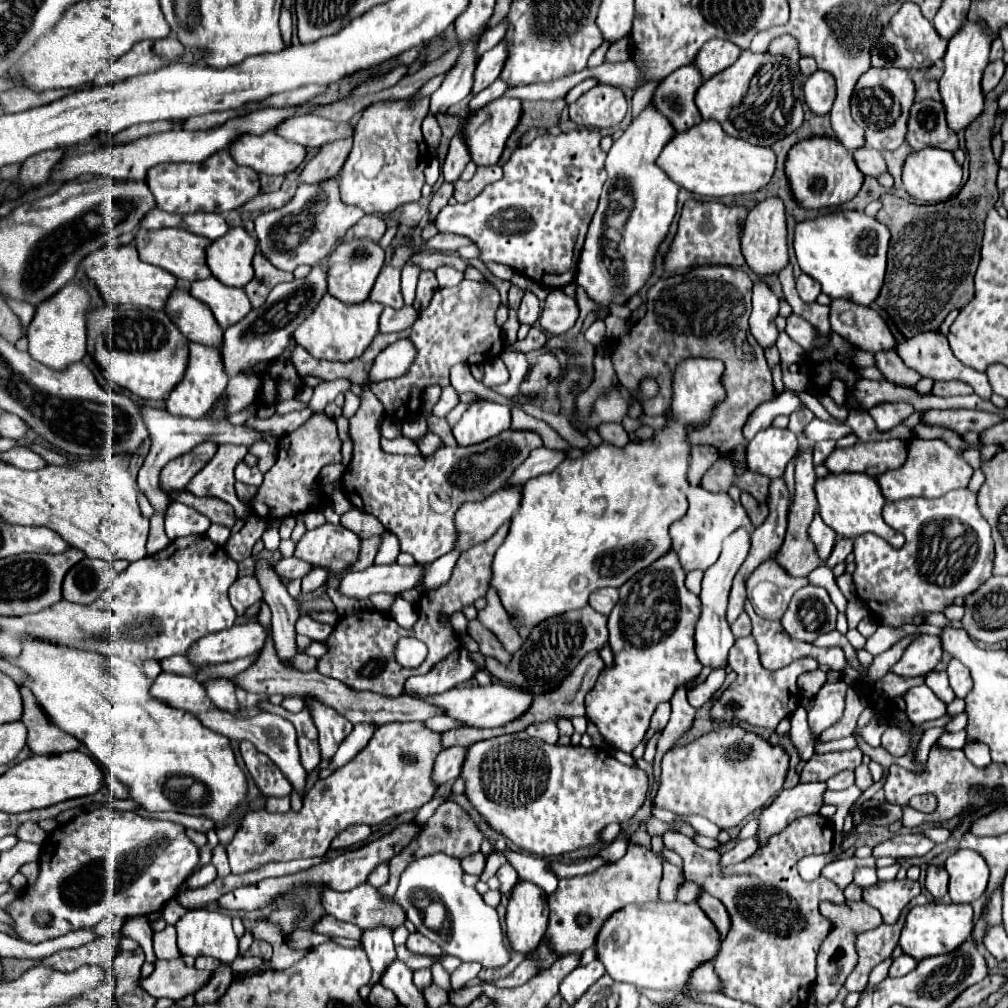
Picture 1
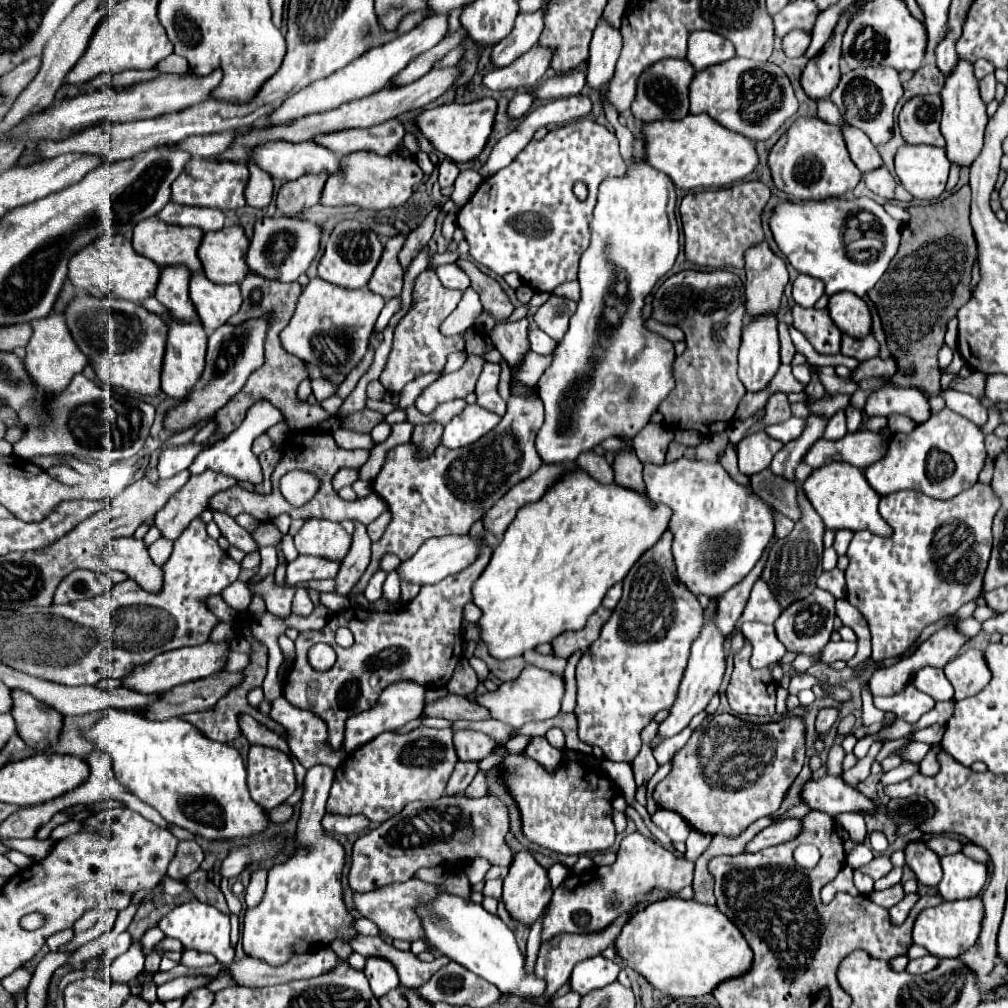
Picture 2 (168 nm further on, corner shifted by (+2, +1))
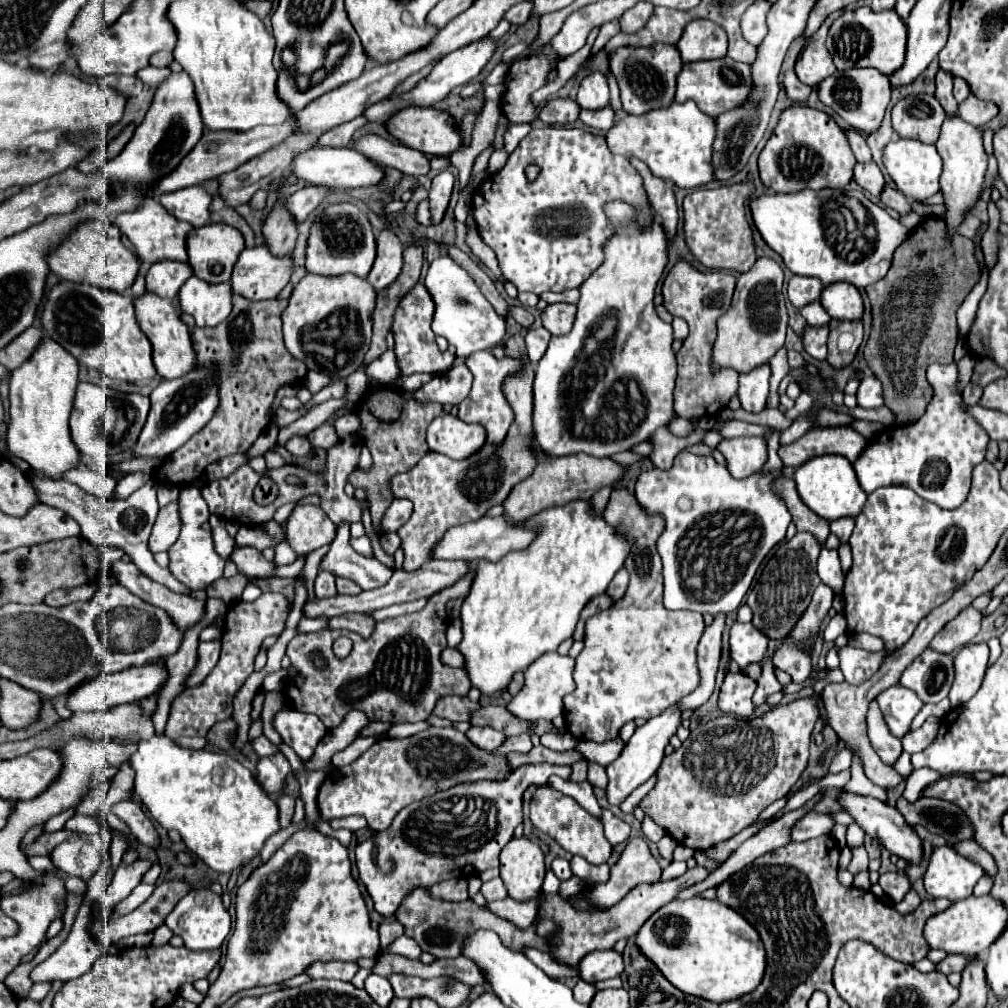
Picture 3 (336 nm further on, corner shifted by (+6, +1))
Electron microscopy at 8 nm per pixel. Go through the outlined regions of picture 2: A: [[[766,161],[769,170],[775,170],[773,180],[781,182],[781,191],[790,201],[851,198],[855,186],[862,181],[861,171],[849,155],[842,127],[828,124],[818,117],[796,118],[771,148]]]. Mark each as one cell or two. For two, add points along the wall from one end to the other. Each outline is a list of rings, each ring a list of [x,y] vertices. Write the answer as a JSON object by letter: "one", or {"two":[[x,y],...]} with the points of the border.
{"A":"one"}

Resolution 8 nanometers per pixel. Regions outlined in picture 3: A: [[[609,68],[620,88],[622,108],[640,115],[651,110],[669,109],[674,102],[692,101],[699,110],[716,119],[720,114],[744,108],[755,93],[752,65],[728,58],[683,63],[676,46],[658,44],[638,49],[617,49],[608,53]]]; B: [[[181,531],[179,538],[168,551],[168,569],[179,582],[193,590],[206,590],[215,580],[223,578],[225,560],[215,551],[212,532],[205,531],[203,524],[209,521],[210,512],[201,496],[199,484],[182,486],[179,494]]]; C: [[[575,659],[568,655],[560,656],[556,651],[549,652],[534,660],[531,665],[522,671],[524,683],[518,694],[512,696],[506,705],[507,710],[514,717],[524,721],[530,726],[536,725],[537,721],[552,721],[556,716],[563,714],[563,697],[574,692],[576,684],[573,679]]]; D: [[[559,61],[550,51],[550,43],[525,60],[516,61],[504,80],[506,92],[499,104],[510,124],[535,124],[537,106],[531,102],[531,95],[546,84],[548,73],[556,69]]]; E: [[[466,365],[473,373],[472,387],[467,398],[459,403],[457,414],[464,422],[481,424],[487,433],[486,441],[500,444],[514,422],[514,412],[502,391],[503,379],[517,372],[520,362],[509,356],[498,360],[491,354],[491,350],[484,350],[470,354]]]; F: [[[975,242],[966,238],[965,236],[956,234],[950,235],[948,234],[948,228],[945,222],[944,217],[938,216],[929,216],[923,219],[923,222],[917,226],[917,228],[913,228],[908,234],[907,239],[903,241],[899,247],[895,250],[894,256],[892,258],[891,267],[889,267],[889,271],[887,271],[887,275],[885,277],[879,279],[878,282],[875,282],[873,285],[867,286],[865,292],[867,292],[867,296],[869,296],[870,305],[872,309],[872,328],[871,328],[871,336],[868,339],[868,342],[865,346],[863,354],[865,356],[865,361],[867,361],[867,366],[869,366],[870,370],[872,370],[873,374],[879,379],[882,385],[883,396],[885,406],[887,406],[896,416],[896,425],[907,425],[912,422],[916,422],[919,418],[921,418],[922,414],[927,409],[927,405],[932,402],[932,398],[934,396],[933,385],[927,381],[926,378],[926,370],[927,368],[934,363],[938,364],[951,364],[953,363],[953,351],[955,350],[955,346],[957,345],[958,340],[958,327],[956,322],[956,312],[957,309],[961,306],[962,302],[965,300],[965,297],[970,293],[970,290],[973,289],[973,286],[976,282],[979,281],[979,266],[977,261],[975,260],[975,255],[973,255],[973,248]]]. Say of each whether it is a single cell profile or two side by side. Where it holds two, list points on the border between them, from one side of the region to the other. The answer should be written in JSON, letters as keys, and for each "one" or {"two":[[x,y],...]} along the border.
{"A":{"two":[[683,63],[676,78],[675,101]]},"B":"one","C":"one","D":"one","E":"one","F":"one"}

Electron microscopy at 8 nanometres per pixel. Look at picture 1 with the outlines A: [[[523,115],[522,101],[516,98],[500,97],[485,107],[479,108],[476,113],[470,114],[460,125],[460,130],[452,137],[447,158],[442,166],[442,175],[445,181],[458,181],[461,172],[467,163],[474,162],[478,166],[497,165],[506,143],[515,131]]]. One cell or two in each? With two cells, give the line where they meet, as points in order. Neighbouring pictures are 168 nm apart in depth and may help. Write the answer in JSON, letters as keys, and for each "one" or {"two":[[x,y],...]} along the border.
{"A":{"two":[[460,130],[460,135],[466,143],[472,161]]}}

